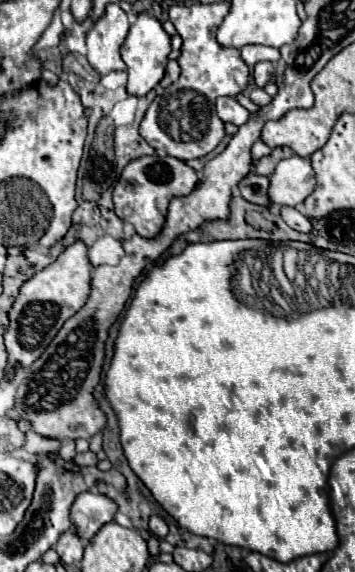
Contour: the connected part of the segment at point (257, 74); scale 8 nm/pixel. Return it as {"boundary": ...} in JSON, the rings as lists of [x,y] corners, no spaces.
{"boundary":[[[258,62],[258,64],[254,66],[252,76],[254,76],[256,84],[258,84],[260,88],[264,88],[264,86],[270,82],[272,72],[274,72],[274,64],[272,64],[272,62]]]}

